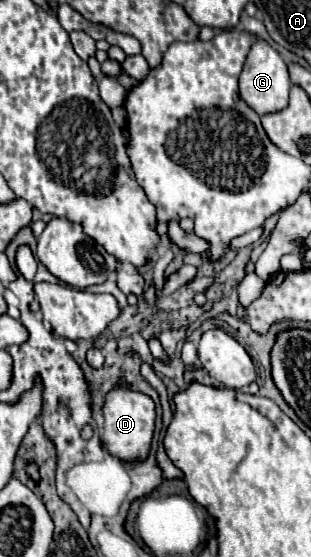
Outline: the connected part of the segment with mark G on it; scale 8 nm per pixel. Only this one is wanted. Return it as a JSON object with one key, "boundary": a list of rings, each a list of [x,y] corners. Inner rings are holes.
{"boundary":[[[256,40],[250,48],[244,70],[240,74],[240,96],[242,96],[242,100],[258,116],[266,116],[266,114],[280,112],[288,106],[288,90],[290,90],[290,80],[288,80],[288,68],[286,68],[284,60],[280,58],[280,54],[270,44],[266,44],[264,40]]]}

